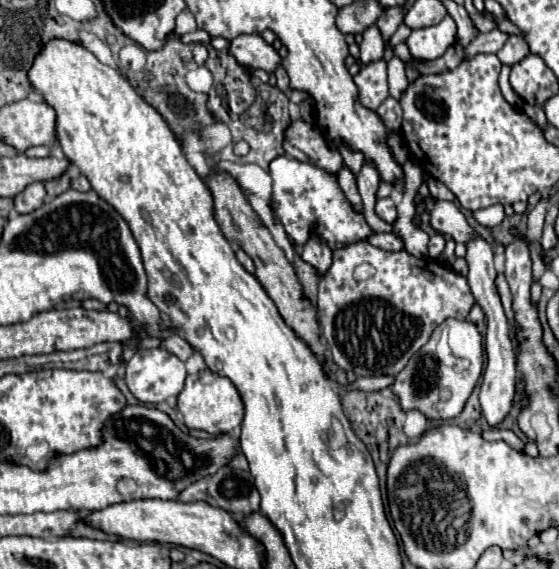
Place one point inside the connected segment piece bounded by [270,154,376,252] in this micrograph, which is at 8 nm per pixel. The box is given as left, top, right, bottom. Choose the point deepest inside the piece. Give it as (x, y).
(305, 199)

